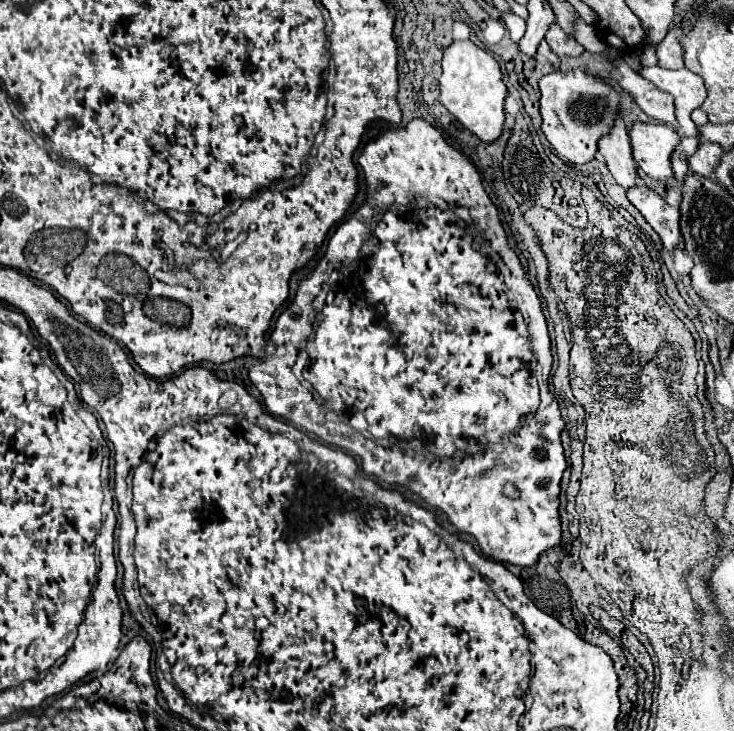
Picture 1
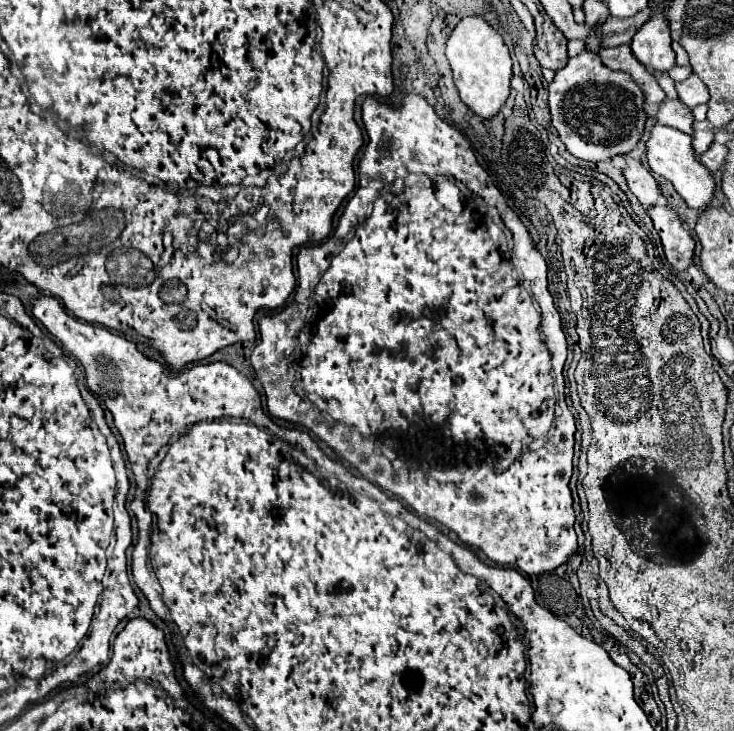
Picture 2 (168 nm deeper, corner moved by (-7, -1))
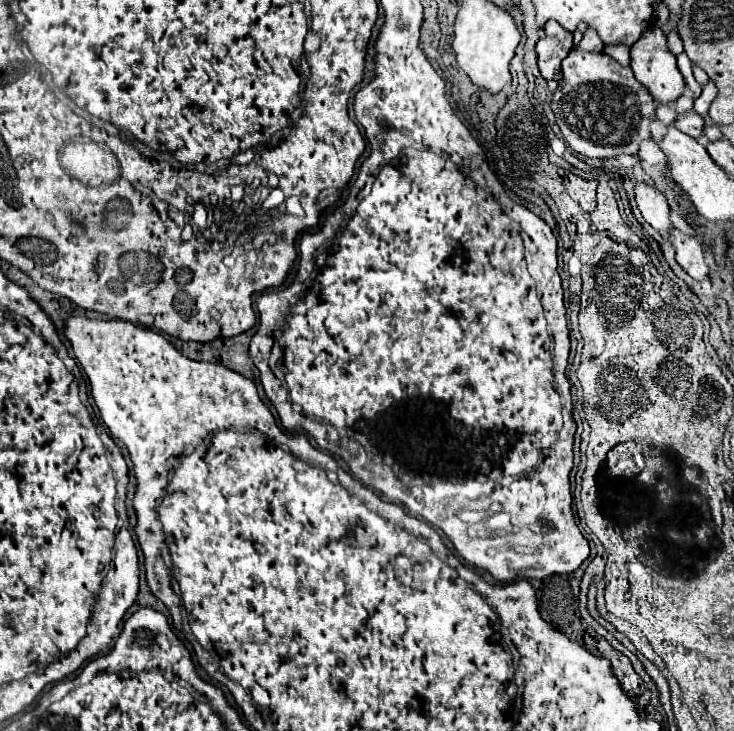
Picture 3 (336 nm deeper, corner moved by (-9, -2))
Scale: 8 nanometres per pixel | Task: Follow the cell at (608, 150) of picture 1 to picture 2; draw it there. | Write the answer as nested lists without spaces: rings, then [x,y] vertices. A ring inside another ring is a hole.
[[[625,157],[625,159],[627,159],[627,165],[623,169],[623,175],[627,179],[631,193],[639,199],[643,209],[653,207],[657,203],[657,199],[661,197],[661,191],[659,191],[655,177],[641,165],[641,161],[631,159],[631,157]]]

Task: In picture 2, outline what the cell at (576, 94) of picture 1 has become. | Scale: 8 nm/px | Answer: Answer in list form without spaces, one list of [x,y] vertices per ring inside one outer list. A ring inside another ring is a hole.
[[[581,51],[549,83],[551,123],[567,151],[585,161],[605,161],[635,149],[645,129],[645,95],[629,73],[609,69],[597,53]]]

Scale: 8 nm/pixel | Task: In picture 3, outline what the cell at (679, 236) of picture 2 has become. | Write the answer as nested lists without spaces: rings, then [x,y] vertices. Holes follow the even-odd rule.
[[[673,228],[669,232],[669,242],[675,248],[675,260],[677,264],[695,280],[705,280],[709,276],[709,266],[705,264],[705,252],[703,244],[699,240],[693,240],[691,236],[683,234],[681,230]]]

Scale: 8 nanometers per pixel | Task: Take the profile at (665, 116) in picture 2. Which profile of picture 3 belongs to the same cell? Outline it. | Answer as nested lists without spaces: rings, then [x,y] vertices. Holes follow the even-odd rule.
[[[689,110],[689,112],[681,114],[681,116],[677,116],[675,128],[679,128],[681,132],[693,136],[695,140],[703,138],[703,118],[697,116],[693,110]]]

